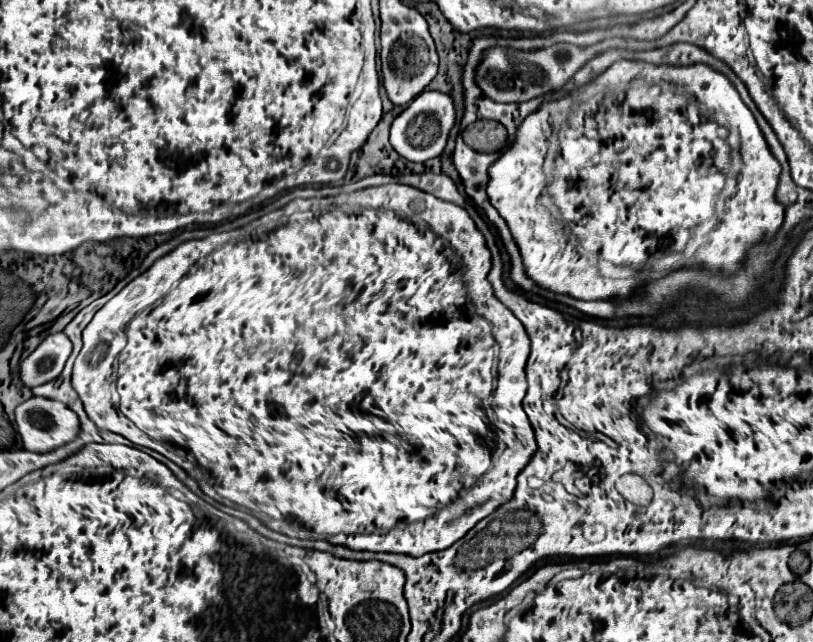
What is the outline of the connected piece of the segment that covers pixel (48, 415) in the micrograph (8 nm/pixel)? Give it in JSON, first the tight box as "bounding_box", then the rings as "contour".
{"bounding_box":[16,396,80,454],"contour":[[[36,396],[22,402],[16,408],[16,426],[22,436],[24,448],[30,452],[40,452],[40,454],[72,442],[76,438],[76,432],[80,432],[78,416],[66,404],[56,402],[56,400],[48,400],[48,398],[36,398]]]}

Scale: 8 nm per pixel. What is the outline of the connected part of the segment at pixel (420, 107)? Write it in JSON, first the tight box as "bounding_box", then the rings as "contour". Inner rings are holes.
{"bounding_box":[390,92,456,162],"contour":[[[422,92],[420,98],[412,100],[408,108],[396,116],[390,126],[390,144],[392,148],[410,162],[426,162],[440,156],[446,146],[446,138],[456,122],[456,110],[452,98],[442,92]]]}

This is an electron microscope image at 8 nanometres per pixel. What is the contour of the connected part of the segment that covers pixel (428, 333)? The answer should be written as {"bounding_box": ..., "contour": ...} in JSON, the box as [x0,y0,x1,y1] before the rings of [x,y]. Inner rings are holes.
{"bounding_box":[72,184,538,558],"contour":[[[406,184],[372,186],[358,192],[350,192],[348,196],[338,194],[328,198],[292,200],[280,210],[268,212],[242,228],[214,232],[204,240],[184,242],[166,256],[158,258],[144,274],[134,278],[120,294],[116,294],[106,306],[102,306],[92,318],[92,322],[86,326],[82,334],[84,346],[74,362],[72,388],[78,392],[88,418],[100,430],[120,434],[136,446],[156,450],[158,454],[166,456],[182,470],[186,470],[186,474],[192,476],[198,484],[202,484],[204,474],[194,474],[194,464],[188,462],[188,458],[194,460],[214,478],[214,490],[218,496],[224,498],[223,504],[233,506],[231,502],[234,502],[236,506],[248,508],[268,528],[276,532],[294,538],[320,538],[336,546],[346,546],[350,550],[394,552],[414,558],[428,552],[444,550],[456,540],[460,540],[482,518],[486,518],[498,506],[512,498],[516,488],[516,476],[526,466],[524,460],[530,462],[530,458],[538,450],[532,424],[526,412],[522,410],[522,394],[526,394],[528,388],[524,368],[530,354],[530,340],[520,320],[516,320],[504,304],[498,304],[492,294],[492,286],[486,280],[490,270],[490,252],[486,248],[486,240],[480,230],[476,230],[476,224],[464,208]],[[494,346],[500,348],[496,366],[496,386],[492,376]],[[114,386],[120,396],[118,412],[110,402],[110,392]],[[154,440],[184,450],[168,450],[164,448],[164,444],[156,444]],[[300,472],[304,472],[302,486]],[[466,510],[472,510],[472,518],[460,518],[466,514]],[[338,534],[346,534],[350,538],[330,538]]]}

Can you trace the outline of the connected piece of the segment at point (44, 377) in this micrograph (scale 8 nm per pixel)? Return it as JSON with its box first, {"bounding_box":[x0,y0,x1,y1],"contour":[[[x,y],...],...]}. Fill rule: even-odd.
{"bounding_box":[20,332,72,388],"contour":[[[64,332],[50,334],[28,358],[20,362],[22,384],[34,388],[58,378],[70,352],[72,352],[72,342]]]}

